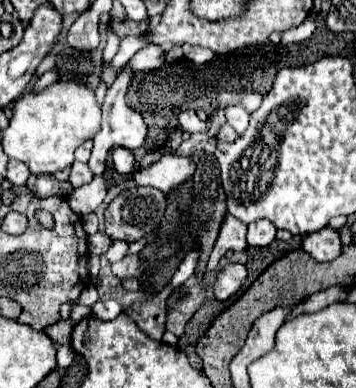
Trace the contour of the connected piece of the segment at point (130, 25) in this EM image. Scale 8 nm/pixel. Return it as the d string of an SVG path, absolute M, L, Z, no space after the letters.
M112 19L112 31L120 39L124 39L128 35L144 35L148 31L148 23L150 23L150 19L146 19L146 21L130 21L130 19L120 21L120 19Z

